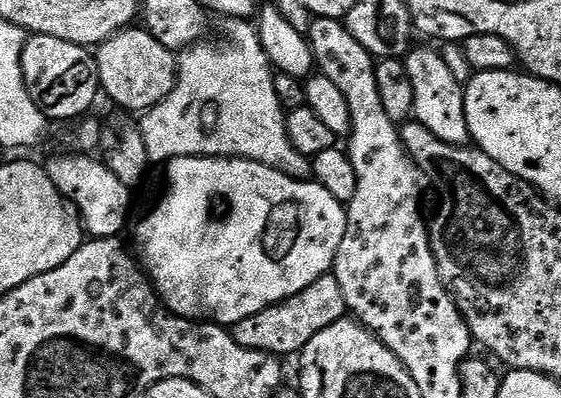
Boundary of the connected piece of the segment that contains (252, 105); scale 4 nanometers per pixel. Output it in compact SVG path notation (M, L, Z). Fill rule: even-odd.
M233 21L228 26L229 39L222 43L202 41L180 52L177 61L177 84L163 102L144 112L142 119L145 120L140 121L139 128L150 160L168 161L184 155L254 159L263 165L279 169L293 179L308 180L311 175L310 160L300 155L291 145L285 128L287 112L275 93L274 72L260 43L256 26L249 21Z

